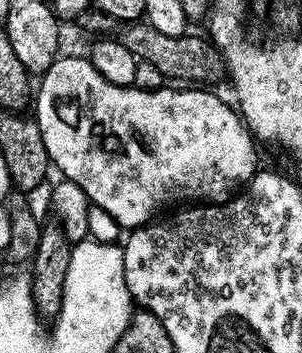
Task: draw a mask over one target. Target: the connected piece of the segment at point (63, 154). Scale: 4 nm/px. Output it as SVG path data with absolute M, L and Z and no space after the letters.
M60 57L55 60L55 64L50 69L43 72L38 80L37 94L33 99L33 107L35 103L33 118L39 124L47 156L51 159L54 170L59 170L58 174L62 178L81 185L81 189L85 189L92 204L103 209L105 213L109 213L109 216L113 217L113 221L119 223L120 228L134 229L150 224L158 216L155 214L166 203L179 203L182 199L195 199L191 201L202 201L207 205L222 205L228 202L236 192L246 187L256 171L260 170L259 155L255 152L257 140L251 134L247 124L243 122L242 114L232 104L231 108L225 100L218 99L211 92L214 90L211 89L187 89L191 91L178 91L178 89L180 88L175 85L164 85L155 91L142 91L141 88L134 86L118 87L105 81L105 77L101 77L101 73L97 73L97 69L87 57L83 57L83 59Z

